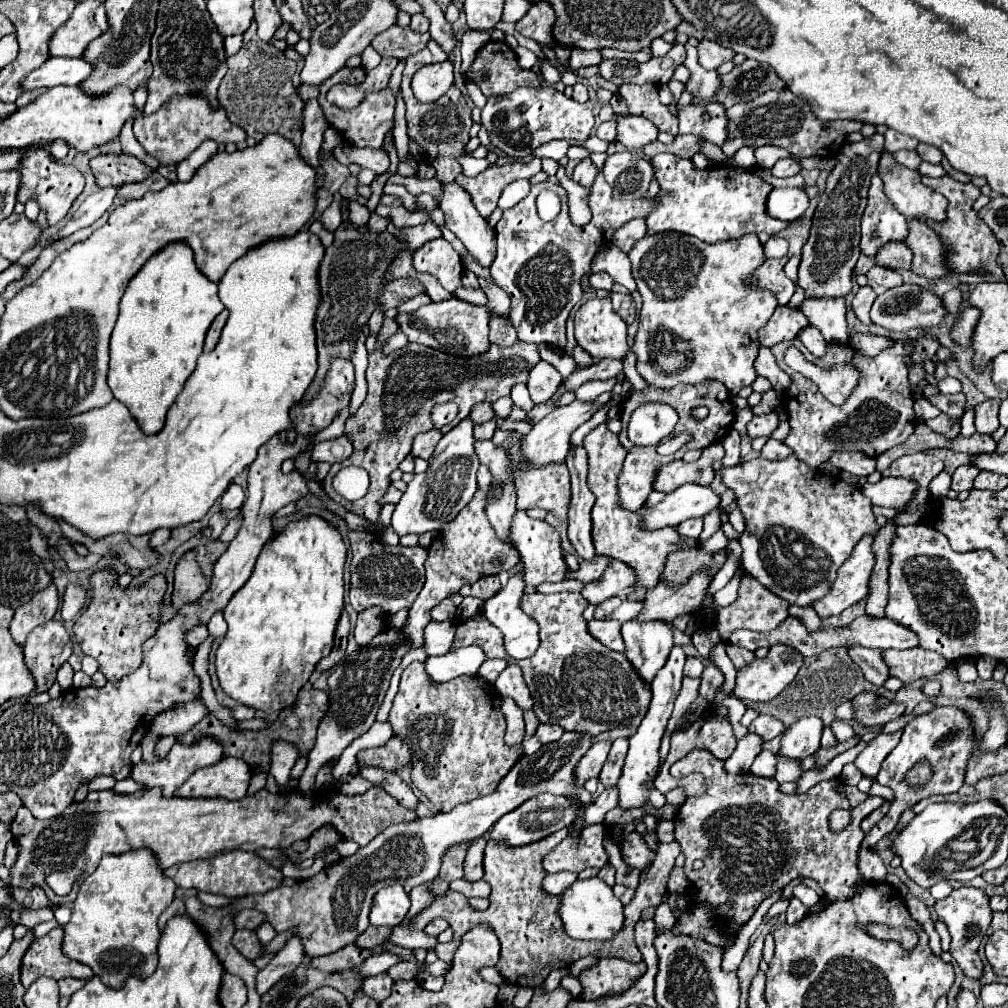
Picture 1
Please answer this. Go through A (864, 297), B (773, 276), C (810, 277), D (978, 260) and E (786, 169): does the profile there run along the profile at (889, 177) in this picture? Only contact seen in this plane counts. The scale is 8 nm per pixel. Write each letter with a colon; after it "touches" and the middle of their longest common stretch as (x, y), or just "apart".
A: apart
B: apart
C: touches (879, 161)
D: touches (942, 195)
E: apart

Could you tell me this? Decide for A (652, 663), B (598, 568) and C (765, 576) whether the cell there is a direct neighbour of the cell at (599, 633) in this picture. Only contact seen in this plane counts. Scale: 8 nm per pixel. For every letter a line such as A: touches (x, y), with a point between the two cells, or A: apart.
A: touches (621, 638)
B: apart
C: apart

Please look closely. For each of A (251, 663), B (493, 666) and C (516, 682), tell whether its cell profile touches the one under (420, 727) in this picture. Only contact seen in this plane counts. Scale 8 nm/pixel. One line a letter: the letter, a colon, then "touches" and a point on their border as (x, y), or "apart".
A: apart
B: touches (485, 680)
C: touches (497, 690)

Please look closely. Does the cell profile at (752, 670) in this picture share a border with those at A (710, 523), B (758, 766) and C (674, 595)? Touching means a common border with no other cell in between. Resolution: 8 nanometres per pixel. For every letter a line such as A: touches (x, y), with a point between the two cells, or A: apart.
A: apart
B: apart
C: apart

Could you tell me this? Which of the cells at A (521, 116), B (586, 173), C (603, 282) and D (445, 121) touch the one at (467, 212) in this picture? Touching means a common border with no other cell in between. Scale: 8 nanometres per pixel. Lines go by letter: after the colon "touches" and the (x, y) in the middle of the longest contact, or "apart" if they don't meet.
A: apart
B: apart
C: apart
D: touches (446, 182)

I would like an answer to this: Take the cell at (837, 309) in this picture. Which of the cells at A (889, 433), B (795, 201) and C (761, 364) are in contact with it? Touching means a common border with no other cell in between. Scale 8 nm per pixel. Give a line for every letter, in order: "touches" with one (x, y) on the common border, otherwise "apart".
A: touches (838, 344)
B: apart
C: apart

